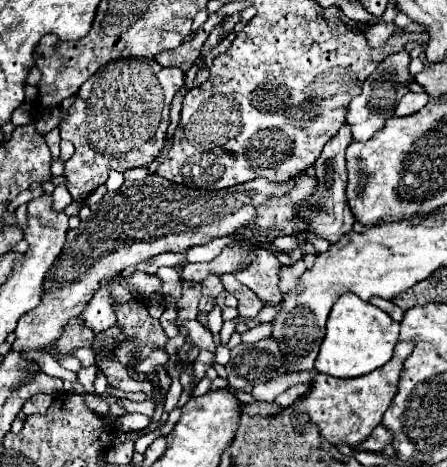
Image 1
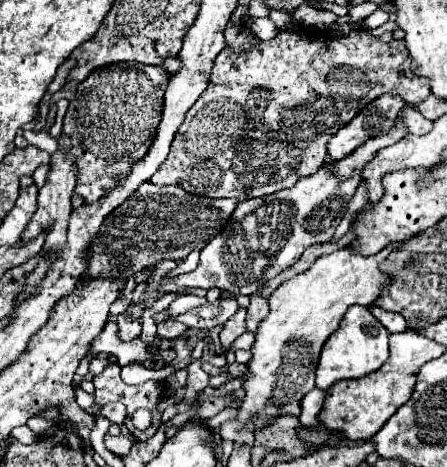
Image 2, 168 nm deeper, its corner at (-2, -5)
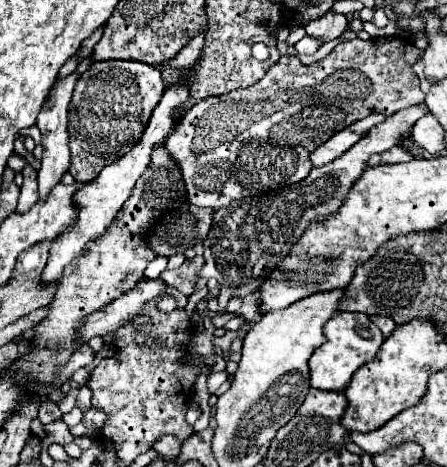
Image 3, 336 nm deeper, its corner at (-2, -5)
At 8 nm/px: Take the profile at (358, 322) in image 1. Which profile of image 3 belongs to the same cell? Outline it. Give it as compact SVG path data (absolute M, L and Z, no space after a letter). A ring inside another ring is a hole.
M338 312L334 318L330 318L324 326L324 334L326 334L326 344L322 344L310 358L310 386L318 388L318 390L344 390L346 384L350 382L352 374L364 366L366 362L372 362L384 342L382 332L378 330L378 326L362 312Z

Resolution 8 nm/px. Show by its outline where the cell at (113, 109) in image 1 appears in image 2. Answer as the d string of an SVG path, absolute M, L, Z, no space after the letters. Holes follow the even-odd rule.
M112 64L94 70L86 80L78 84L76 98L70 102L64 116L64 134L70 136L72 154L76 158L76 192L84 196L84 202L96 202L114 188L114 176L126 176L130 166L138 162L154 140L158 122L162 118L162 98L168 86L168 72L162 66L148 64Z

